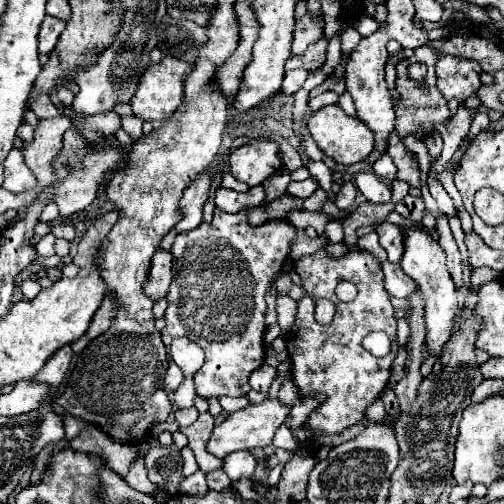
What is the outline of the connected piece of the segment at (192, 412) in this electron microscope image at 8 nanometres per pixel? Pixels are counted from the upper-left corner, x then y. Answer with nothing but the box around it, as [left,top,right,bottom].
[174,407,198,425]

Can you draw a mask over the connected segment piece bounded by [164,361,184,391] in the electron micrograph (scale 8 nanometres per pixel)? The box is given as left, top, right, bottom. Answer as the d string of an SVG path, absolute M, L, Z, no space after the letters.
M170 361L170 367L168 367L168 373L166 373L166 379L164 379L164 383L166 383L166 387L168 389L176 389L180 383L182 383L182 379L184 379L184 375L182 375L182 371L180 371L180 367L174 363L174 361Z

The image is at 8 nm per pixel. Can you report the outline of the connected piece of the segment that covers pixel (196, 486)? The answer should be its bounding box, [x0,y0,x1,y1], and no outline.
[180,471,210,497]

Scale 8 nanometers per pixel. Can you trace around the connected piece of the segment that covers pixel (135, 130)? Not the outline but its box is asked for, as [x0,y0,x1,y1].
[122,117,144,141]

